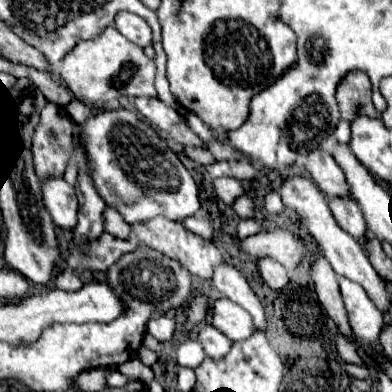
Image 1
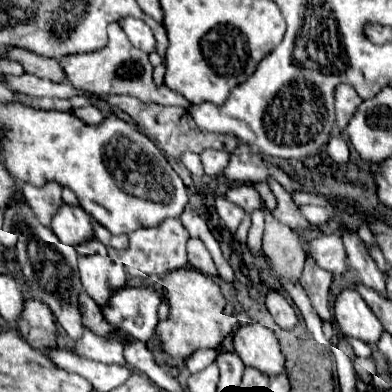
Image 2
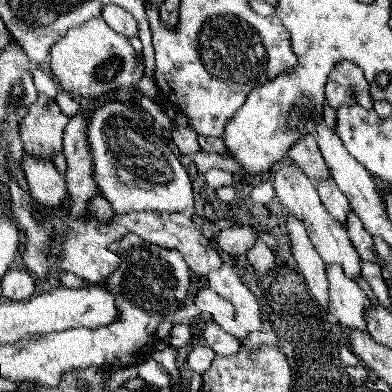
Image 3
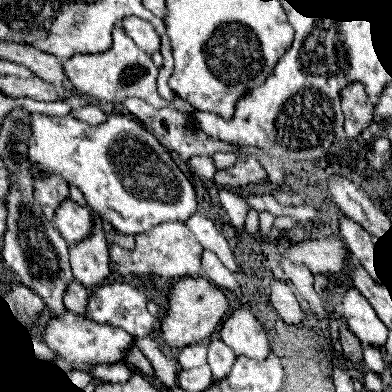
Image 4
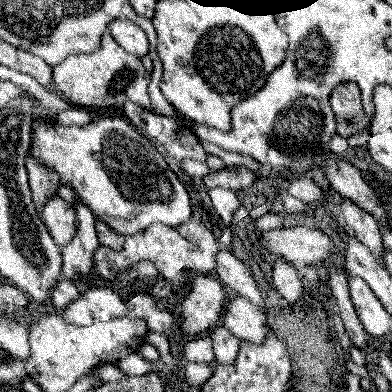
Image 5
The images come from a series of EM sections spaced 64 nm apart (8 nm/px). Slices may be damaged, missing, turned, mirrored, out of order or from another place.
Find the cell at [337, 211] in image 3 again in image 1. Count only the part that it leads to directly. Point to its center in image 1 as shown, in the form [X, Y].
[346, 211]

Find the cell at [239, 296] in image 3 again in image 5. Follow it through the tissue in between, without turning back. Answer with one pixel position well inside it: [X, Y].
[231, 272]

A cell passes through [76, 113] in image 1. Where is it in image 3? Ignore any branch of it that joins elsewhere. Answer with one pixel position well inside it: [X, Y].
[66, 104]

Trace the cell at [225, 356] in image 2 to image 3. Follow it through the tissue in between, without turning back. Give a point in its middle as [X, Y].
[225, 344]

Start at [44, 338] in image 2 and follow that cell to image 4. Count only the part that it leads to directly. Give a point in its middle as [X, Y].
[20, 302]

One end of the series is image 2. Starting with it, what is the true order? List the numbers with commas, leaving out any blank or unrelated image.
2, 4, 5, 1, 3

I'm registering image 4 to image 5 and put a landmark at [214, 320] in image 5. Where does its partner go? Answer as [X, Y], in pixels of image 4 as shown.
[207, 326]

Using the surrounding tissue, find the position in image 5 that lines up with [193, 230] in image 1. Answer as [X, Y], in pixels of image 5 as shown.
[186, 236]

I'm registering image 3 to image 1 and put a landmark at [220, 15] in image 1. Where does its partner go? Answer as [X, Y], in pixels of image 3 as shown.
[211, 10]

